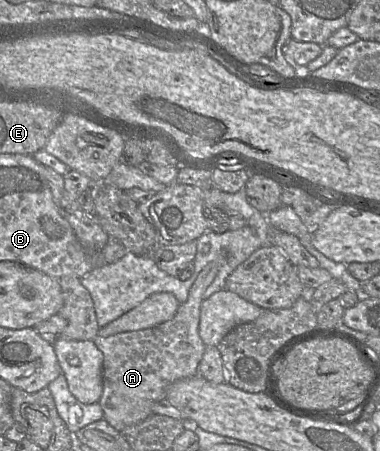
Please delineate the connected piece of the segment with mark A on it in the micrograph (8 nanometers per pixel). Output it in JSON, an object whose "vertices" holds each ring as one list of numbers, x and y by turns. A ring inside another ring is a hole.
{"vertices":[[219,253,217,259,203,268,191,286,187,300,172,319,148,329,95,337,94,343,104,358,103,392,98,402,104,413,103,419,117,431,153,414,153,403,166,398,169,385,198,375,198,366,206,349,199,336,202,296,224,263,225,257]]}

